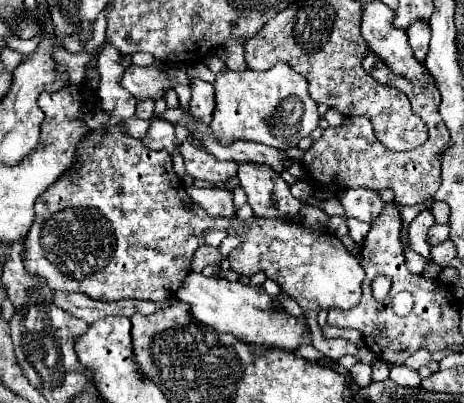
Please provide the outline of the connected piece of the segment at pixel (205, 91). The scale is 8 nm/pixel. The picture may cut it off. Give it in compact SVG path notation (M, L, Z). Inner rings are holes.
M192 79L192 101L190 113L200 119L200 123L210 125L214 111L214 87L200 79Z

